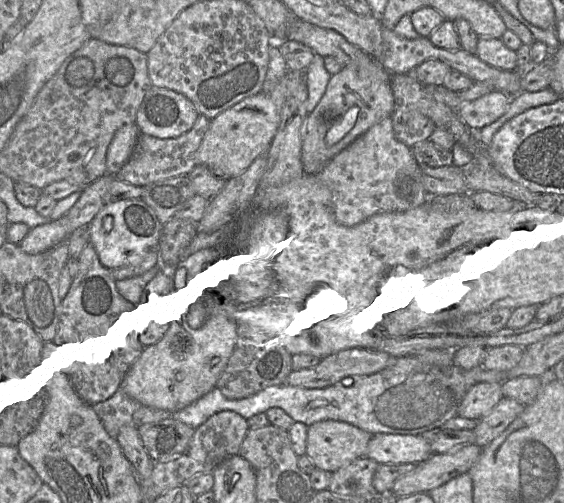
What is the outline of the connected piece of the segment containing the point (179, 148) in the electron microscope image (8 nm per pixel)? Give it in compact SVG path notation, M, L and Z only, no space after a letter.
M199 115L192 128L177 138L159 139L141 133L130 158L113 177L133 186L144 187L158 181L187 176L196 167L195 154L209 125L210 119Z

